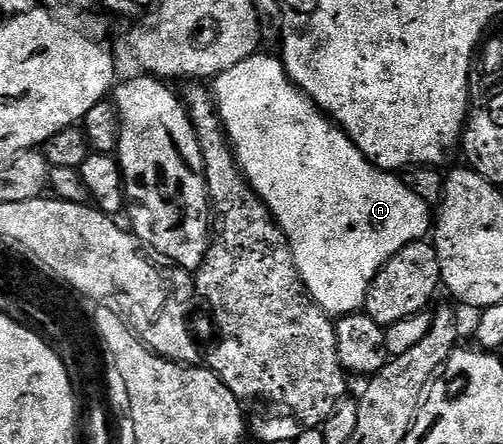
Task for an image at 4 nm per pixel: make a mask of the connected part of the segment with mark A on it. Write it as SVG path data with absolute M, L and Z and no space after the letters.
M257 56L247 58L242 64L219 74L214 80L214 86L216 86L216 90L214 89L216 109L220 111L220 119L224 122L224 131L228 133L228 141L231 142L233 150L236 151L236 162L240 165L241 172L244 173L244 179L251 184L255 194L264 201L268 211L275 218L276 225L280 227L280 231L287 238L288 245L292 248L294 264L298 268L300 278L304 281L308 294L329 316L343 316L363 311L370 284L376 279L381 268L395 254L402 252L402 248L429 237L430 231L434 226L433 211L422 200L418 200L418 196L414 196L414 192L410 192L410 188L404 183L403 177L399 173L378 169L344 135L344 131L327 114L323 113L320 107L315 106L311 98L307 98L297 88L284 70L283 61L279 57L263 58L263 56Z

